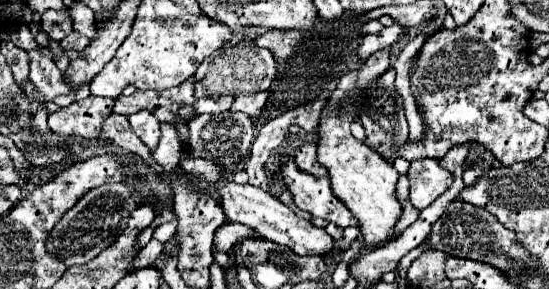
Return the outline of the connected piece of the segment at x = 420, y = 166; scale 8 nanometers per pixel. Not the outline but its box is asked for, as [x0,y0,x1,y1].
[410,159,452,211]

